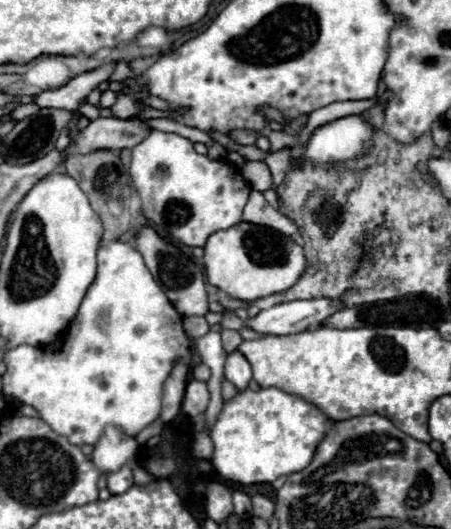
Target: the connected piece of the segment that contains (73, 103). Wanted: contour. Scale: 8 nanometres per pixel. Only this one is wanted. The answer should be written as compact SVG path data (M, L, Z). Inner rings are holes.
M109 62L105 66L99 66L97 70L83 72L75 76L71 82L67 82L61 88L47 90L35 96L35 102L39 108L63 108L63 110L77 110L81 106L81 100L99 84L107 82L113 74L117 62Z

